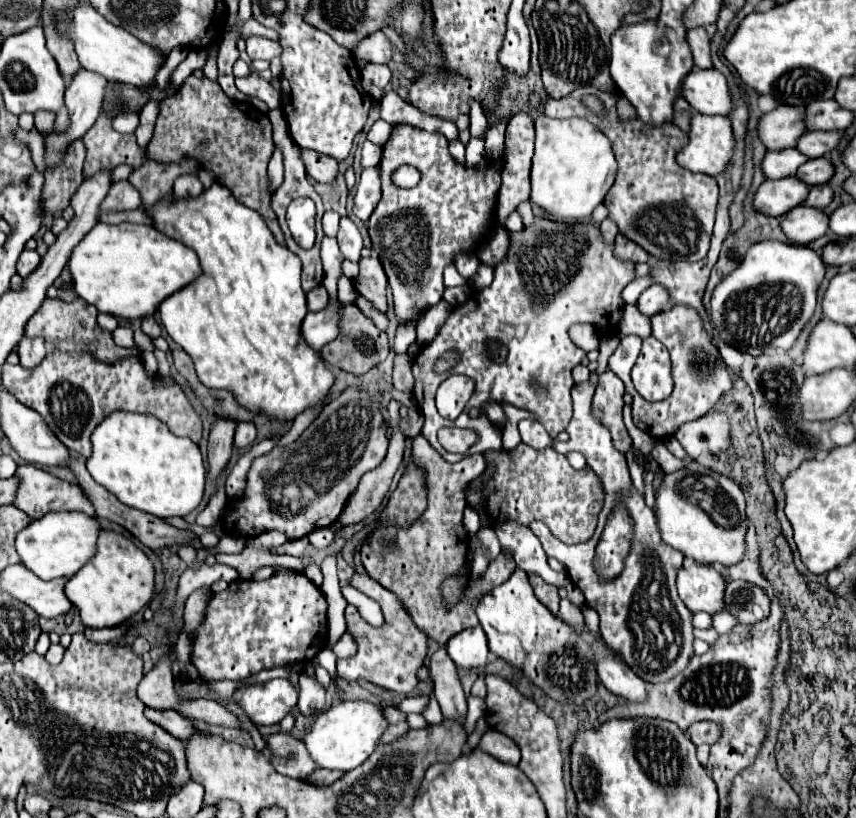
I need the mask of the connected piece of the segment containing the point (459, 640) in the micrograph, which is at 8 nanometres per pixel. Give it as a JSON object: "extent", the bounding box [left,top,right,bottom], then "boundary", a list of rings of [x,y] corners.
{"extent":[446,626,488,668],"boundary":[[[480,626],[452,636],[446,644],[446,650],[458,668],[480,668],[488,662],[488,642]]]}

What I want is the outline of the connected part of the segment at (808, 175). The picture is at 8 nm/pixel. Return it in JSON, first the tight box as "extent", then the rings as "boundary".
{"extent":[796,158,834,186],"boundary":[[[814,158],[814,160],[808,160],[804,162],[798,172],[796,172],[796,178],[800,178],[804,184],[808,186],[816,186],[816,184],[826,184],[834,174],[834,168],[830,164],[828,158]]]}

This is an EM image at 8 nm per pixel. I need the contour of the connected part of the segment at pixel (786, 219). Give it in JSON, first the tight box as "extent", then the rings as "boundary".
{"extent":[782,206,828,246],"boundary":[[[796,206],[788,214],[782,214],[782,232],[788,242],[808,246],[828,230],[828,216],[818,208]]]}

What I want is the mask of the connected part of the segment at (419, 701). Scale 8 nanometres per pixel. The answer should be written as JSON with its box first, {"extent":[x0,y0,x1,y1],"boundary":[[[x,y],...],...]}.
{"extent":[396,696,428,714],"boundary":[[[408,696],[400,704],[396,704],[396,708],[404,710],[404,712],[420,714],[426,708],[426,704],[428,704],[428,696]]]}

